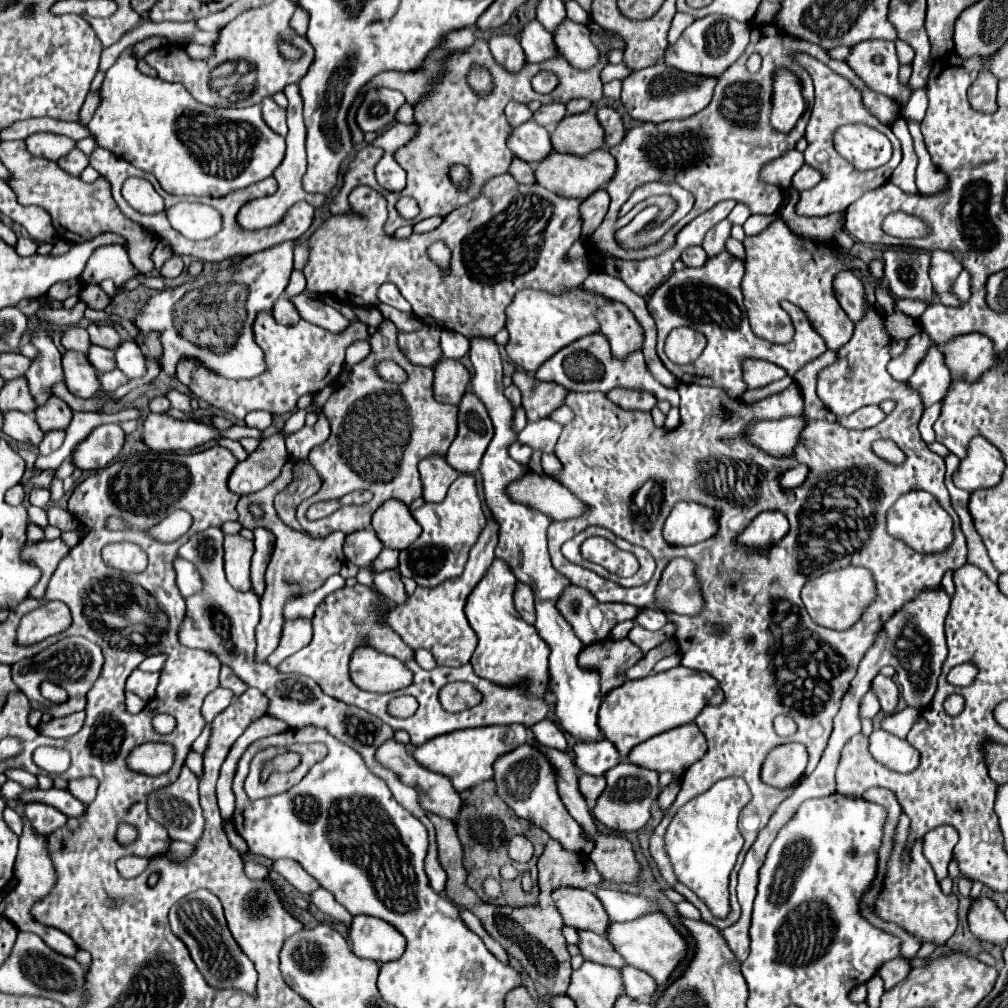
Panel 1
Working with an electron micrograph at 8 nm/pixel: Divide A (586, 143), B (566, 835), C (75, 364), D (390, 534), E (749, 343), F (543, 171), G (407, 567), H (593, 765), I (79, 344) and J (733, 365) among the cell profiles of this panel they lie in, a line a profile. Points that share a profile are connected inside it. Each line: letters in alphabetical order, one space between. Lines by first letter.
A
B
C
D
E J
F
G
H
I

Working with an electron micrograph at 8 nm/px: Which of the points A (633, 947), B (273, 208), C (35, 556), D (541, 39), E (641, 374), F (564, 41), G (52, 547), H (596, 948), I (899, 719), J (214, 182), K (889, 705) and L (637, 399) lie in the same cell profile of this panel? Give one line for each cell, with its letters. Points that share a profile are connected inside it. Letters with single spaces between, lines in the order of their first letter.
A
B
C G
D
E
F
H
I
J
K
L

